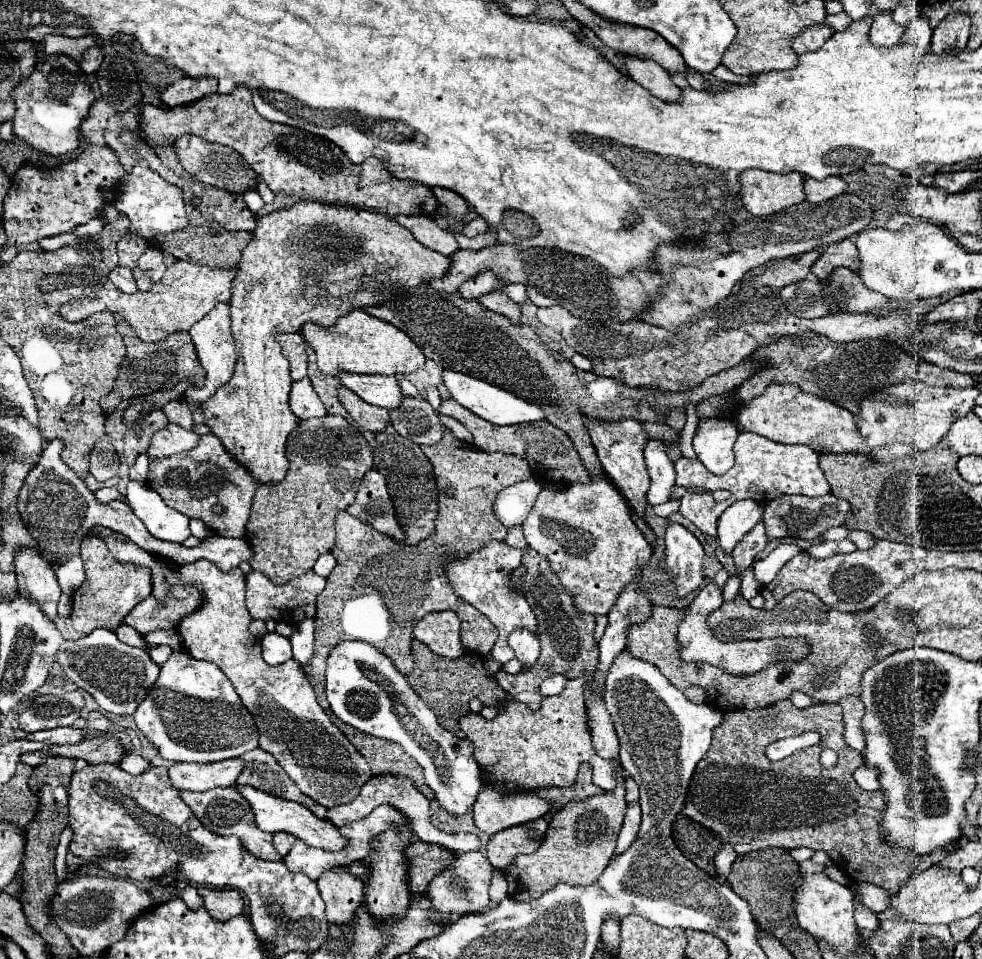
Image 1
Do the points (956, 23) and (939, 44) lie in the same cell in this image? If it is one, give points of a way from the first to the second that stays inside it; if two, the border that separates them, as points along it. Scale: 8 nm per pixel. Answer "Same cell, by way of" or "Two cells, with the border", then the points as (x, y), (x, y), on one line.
Same cell, by way of (943, 32)

